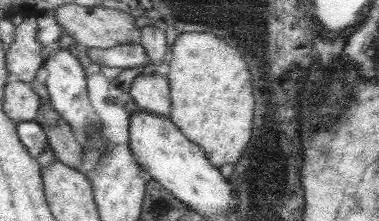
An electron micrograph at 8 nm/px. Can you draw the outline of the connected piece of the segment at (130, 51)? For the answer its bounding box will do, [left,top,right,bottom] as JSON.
[85,43,148,68]

